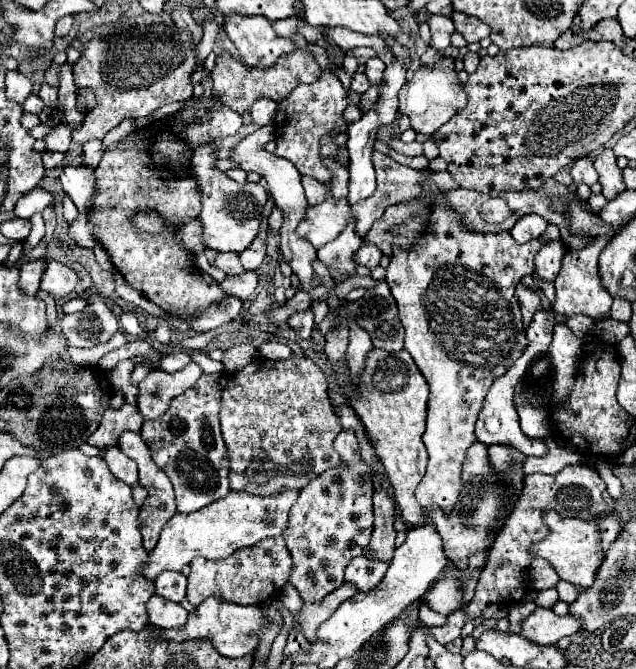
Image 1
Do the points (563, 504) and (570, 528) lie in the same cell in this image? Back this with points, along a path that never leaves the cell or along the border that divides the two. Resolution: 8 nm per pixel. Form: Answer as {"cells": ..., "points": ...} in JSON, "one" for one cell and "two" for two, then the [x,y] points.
{"cells":"two","points":[[545,512],[546,510],[553,510],[559,513],[559,515],[562,515],[563,517],[588,520]]}

